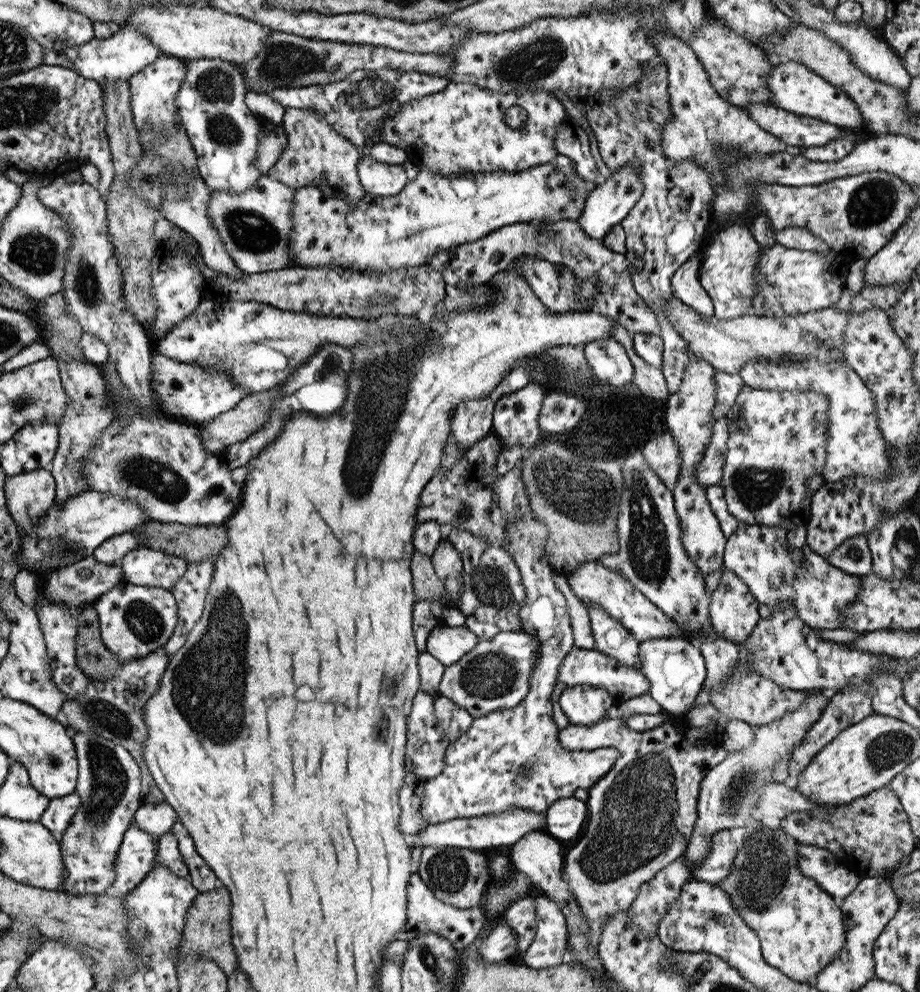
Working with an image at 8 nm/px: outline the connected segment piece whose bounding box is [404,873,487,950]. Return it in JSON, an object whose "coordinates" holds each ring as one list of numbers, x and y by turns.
{"coordinates":[[414,873,408,881,406,920,404,931,414,930,417,935,427,932,438,933,449,940,456,950,463,950,471,943,476,943,477,936,480,934,487,917,480,907,462,910,438,901,432,890,422,881,422,878]]}

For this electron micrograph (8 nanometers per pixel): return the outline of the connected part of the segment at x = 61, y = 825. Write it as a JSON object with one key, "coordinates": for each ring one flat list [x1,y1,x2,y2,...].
{"coordinates":[[74,792,68,796,53,798,39,821,53,834,61,835,70,826,72,817,80,806,81,798]]}

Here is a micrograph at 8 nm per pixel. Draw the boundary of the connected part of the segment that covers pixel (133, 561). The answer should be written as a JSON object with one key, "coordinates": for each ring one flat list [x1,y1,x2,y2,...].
{"coordinates":[[142,546,127,552,118,564,122,567,124,580,129,583,146,587,157,586,169,590,183,578,184,573,187,571,188,562,182,557]]}

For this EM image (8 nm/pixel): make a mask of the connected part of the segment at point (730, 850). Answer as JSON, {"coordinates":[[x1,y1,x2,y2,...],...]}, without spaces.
{"coordinates":[[730,829,721,830,710,839,708,857,693,870,694,880,720,884,732,873,732,863,737,854]]}

